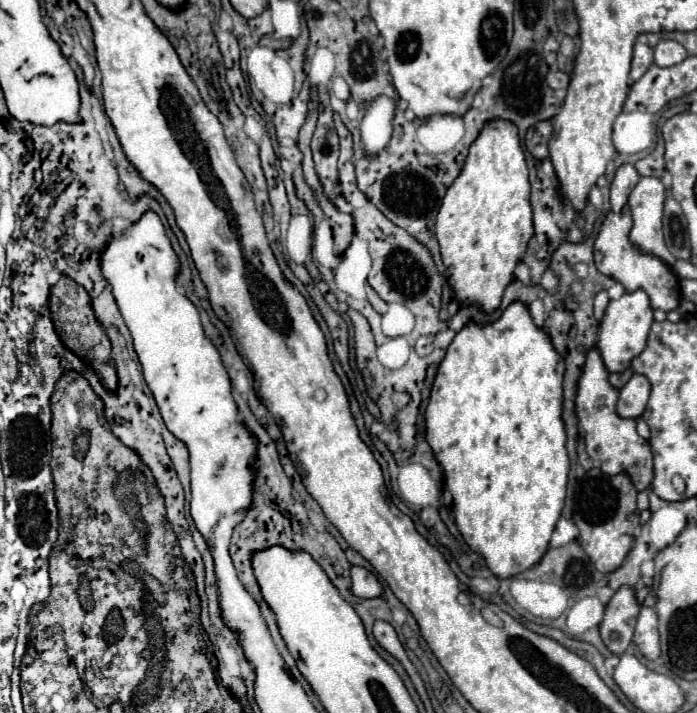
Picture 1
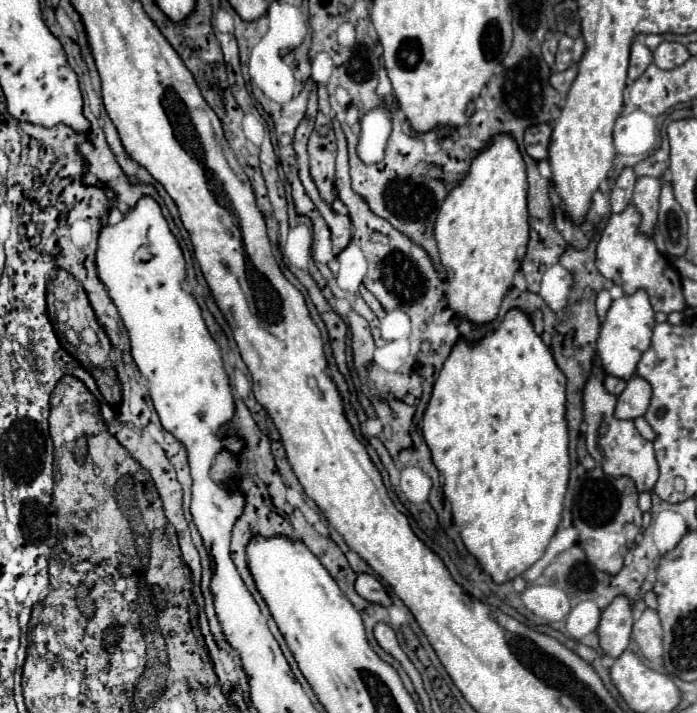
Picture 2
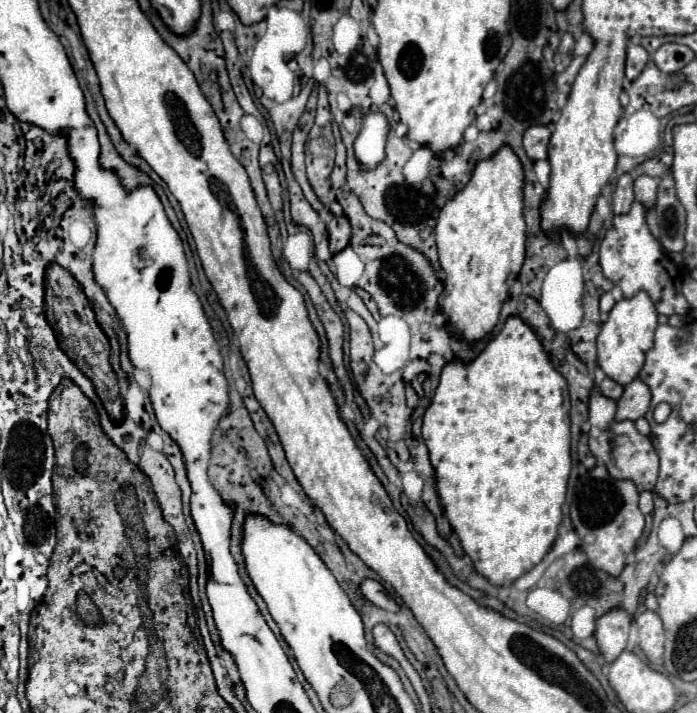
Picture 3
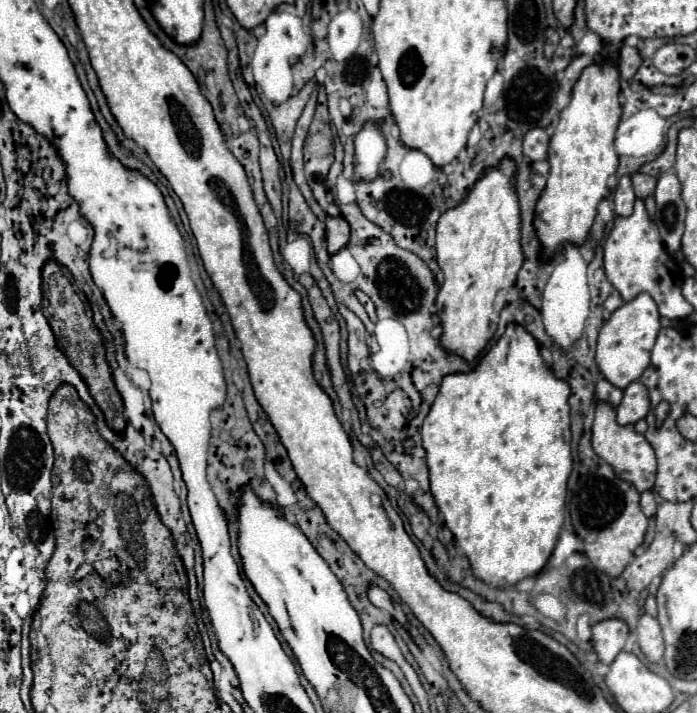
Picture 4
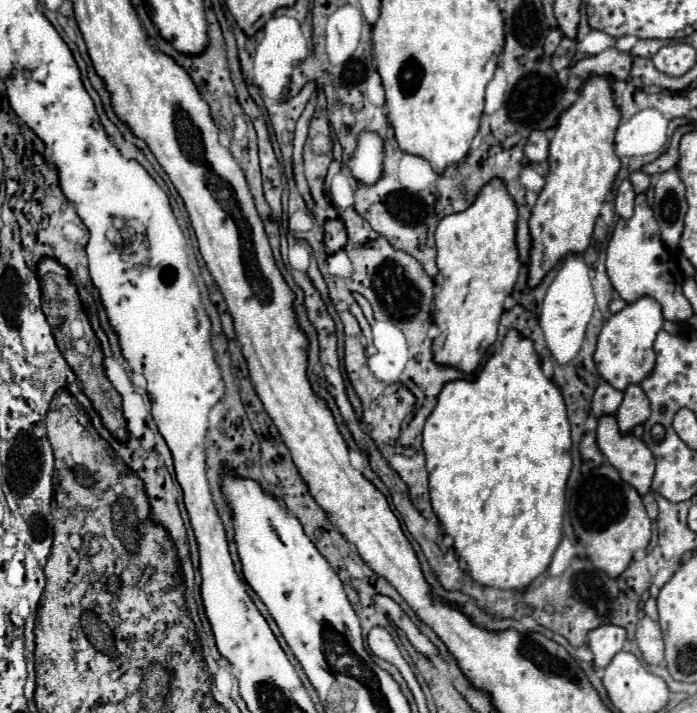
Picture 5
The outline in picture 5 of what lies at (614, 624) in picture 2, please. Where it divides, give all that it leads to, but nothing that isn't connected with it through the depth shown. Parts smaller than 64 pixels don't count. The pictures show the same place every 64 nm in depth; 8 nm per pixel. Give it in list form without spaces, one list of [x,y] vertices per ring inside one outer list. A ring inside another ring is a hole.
[[[604,624],[588,632],[588,646],[594,652],[594,664],[598,668],[606,668],[616,652],[622,650],[626,640],[626,630],[622,626]]]

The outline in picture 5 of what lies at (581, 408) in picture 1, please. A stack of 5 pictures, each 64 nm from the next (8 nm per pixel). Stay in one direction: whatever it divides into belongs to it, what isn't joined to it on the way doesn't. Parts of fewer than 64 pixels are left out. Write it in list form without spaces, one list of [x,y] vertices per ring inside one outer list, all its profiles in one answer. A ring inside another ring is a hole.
[[[602,414],[598,418],[596,442],[604,458],[620,472],[620,478],[634,486],[640,496],[650,492],[654,476],[652,450],[644,444],[642,438],[634,434],[622,434],[616,418],[612,414]]]

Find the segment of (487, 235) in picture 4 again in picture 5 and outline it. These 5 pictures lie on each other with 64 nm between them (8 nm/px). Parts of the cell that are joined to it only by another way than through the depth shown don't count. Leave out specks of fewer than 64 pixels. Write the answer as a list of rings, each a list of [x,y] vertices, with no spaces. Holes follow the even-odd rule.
[[[490,180],[464,212],[444,216],[436,228],[436,248],[444,284],[434,298],[434,324],[440,328],[440,336],[434,340],[434,360],[470,374],[496,340],[504,300],[522,266],[516,252],[516,204],[512,204],[504,180]]]

